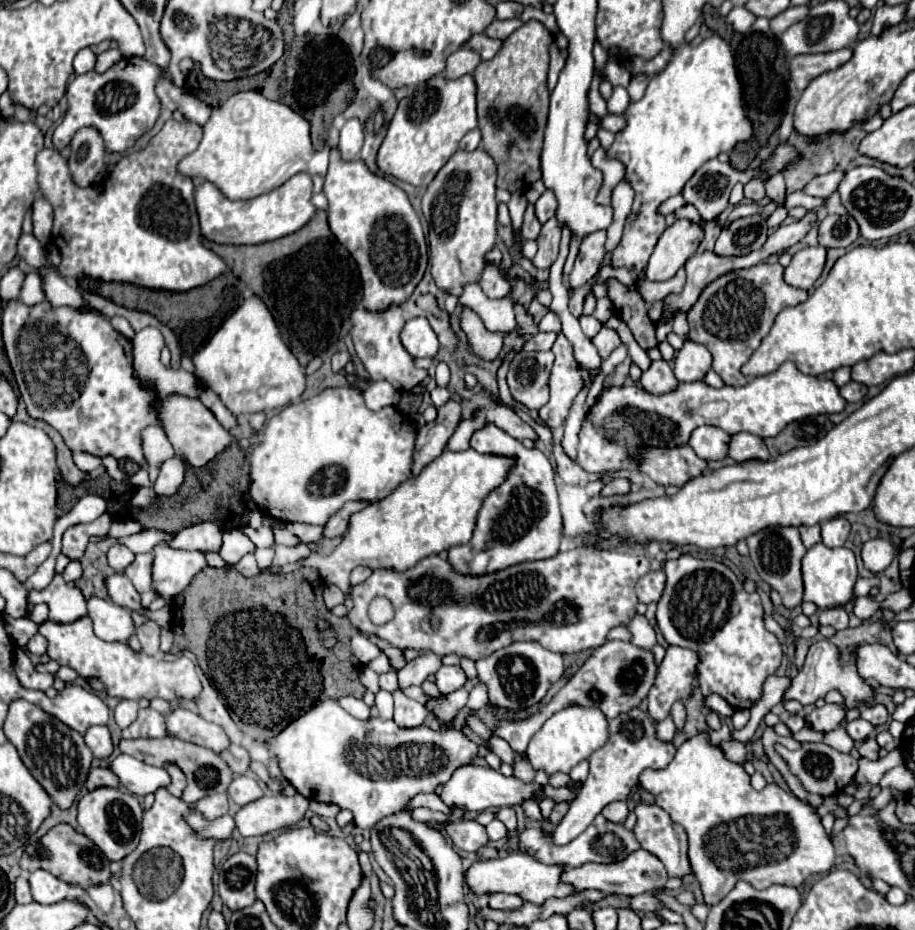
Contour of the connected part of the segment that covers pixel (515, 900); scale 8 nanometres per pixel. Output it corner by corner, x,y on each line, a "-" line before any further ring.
504,892
490,894
490,908
514,910
514,908
520,908
522,904
524,904
524,900
520,900
520,896
512,896
512,894
504,894

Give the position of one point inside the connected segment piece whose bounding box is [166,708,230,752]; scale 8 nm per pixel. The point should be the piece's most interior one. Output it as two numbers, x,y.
182,724

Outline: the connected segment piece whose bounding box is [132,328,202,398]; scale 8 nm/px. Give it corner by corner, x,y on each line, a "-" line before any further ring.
144,328
132,338
134,346
134,376
140,380
142,388
152,390
156,396
184,394
200,396
200,382
186,370
166,368
160,362
160,352
164,348
164,338
156,328

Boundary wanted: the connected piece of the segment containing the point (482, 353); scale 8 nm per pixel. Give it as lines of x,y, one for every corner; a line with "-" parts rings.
464,306
462,314
460,314
460,328
468,338
472,354
476,354
478,358
482,358
486,362
494,362
500,356
500,350
504,346
504,338
508,334
486,330
480,316
468,306

